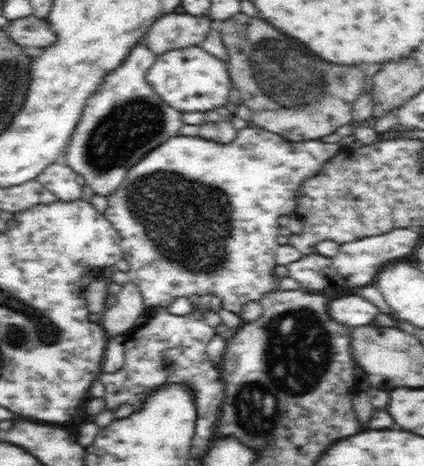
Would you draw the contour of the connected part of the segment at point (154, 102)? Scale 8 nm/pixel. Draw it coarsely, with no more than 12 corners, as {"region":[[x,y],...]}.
{"region":[[136,45],[83,108],[66,164],[107,198],[182,112]]}

